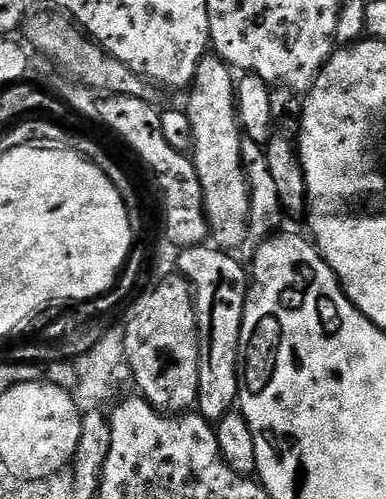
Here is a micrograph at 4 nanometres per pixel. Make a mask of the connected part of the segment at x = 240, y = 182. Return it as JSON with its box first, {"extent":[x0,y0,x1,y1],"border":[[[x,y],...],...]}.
{"extent":[184,52,250,252],"border":[[[208,52],[196,68],[196,76],[188,87],[189,94],[190,103],[185,103],[184,109],[188,120],[192,120],[192,136],[194,137],[192,157],[196,172],[200,176],[200,188],[204,192],[206,219],[210,225],[210,238],[213,245],[227,252],[234,252],[245,242],[250,212],[250,186],[249,180],[246,178],[246,169],[242,163],[244,135],[238,118],[235,71],[226,65],[223,58],[219,58],[213,52]]]}

